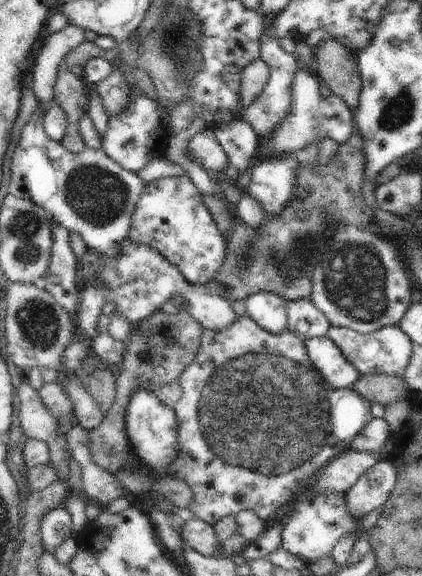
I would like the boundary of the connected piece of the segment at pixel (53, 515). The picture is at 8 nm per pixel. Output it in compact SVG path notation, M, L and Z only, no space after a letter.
M63 505L49 511L41 521L43 547L55 555L56 548L68 537L75 536L72 531L72 518Z

